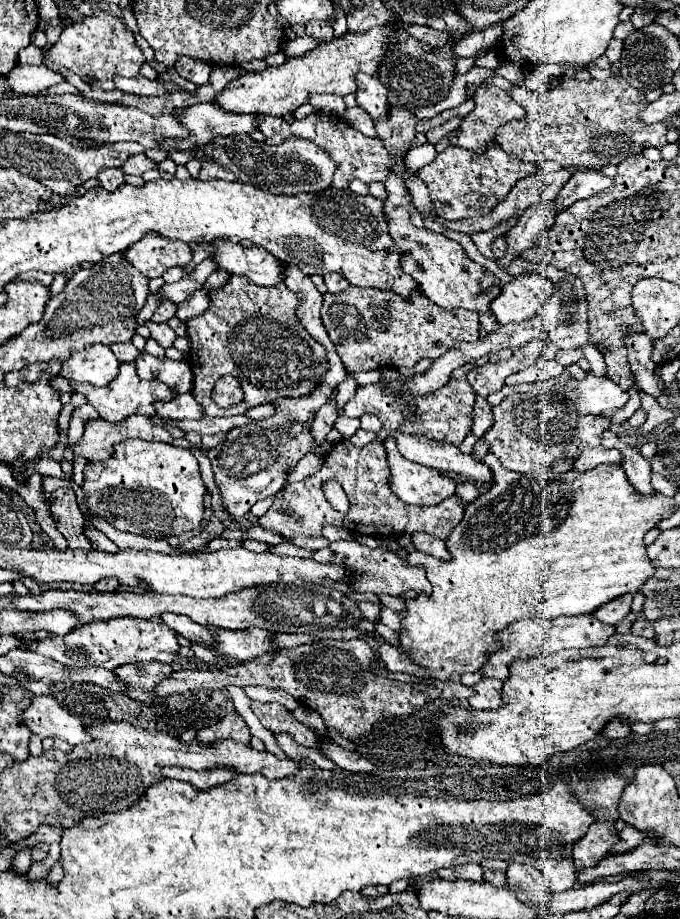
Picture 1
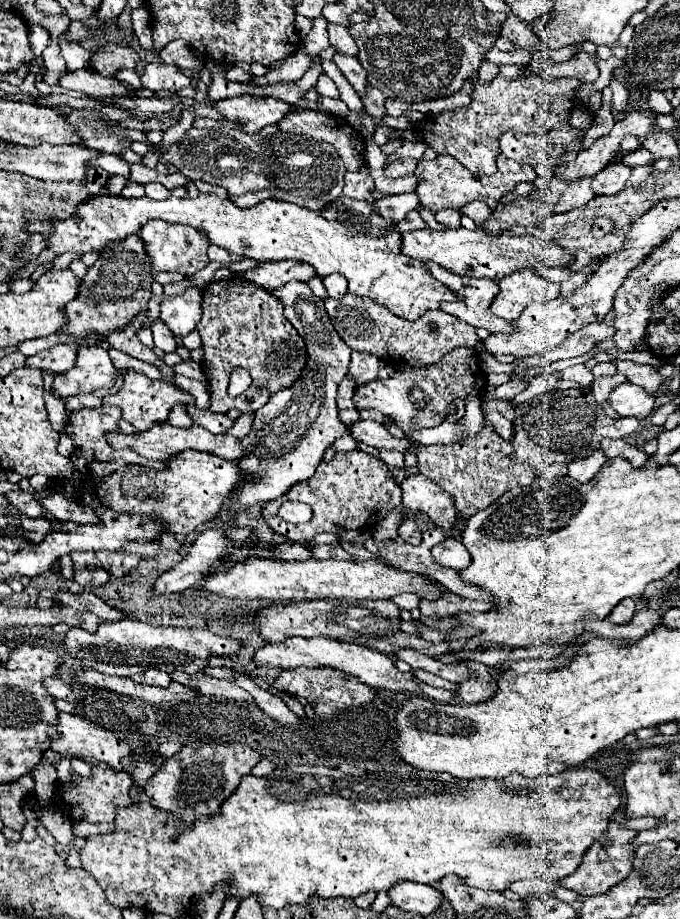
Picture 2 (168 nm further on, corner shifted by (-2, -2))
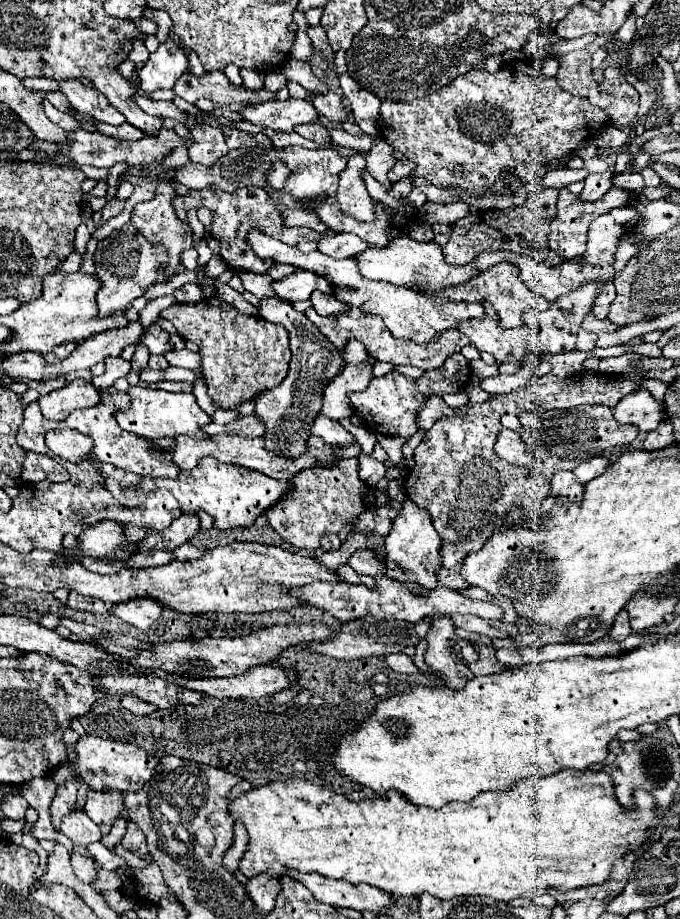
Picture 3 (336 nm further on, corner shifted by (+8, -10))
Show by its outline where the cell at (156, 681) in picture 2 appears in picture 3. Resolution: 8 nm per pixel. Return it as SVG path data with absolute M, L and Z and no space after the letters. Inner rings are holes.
M125 694L123 696L123 706L125 706L125 710L129 710L135 716L145 716L145 714L153 712L151 710L151 702L143 702L141 698L135 698L133 694Z

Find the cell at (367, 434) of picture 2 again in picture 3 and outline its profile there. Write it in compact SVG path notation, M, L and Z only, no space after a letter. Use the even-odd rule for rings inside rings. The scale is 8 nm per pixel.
M325 414L317 416L317 420L315 420L313 428L311 428L311 434L323 438L331 446L347 448L347 446L351 446L355 442L355 436L349 430L345 430L339 422L329 420Z

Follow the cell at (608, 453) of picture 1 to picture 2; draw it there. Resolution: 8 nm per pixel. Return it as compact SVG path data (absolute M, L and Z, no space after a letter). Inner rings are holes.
M595 450L591 456L587 456L583 460L571 462L569 464L569 476L575 478L577 482L585 484L585 482L589 482L599 472L599 468L603 466L605 460L607 460L605 454L601 454L601 450Z

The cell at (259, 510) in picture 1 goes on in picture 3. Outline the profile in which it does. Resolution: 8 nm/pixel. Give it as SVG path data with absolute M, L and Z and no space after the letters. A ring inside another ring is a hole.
M185 542L183 546L179 546L179 548L173 550L175 558L179 558L179 560L193 560L193 558L201 556L203 552L205 552L205 548L197 548L197 546L189 544L189 542Z

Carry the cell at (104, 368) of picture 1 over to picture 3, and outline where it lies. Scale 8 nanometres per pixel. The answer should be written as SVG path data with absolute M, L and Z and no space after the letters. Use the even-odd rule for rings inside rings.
M85 378L67 382L61 390L39 398L41 412L47 420L63 420L77 408L91 408L101 402L101 392Z

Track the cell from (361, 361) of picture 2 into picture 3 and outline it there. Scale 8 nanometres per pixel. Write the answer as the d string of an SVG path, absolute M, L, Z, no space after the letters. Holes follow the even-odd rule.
M351 340L349 346L347 346L347 350L343 350L343 360L347 364L359 366L359 364L365 364L369 360L369 356L367 356L367 350L365 350L365 346L361 342Z

